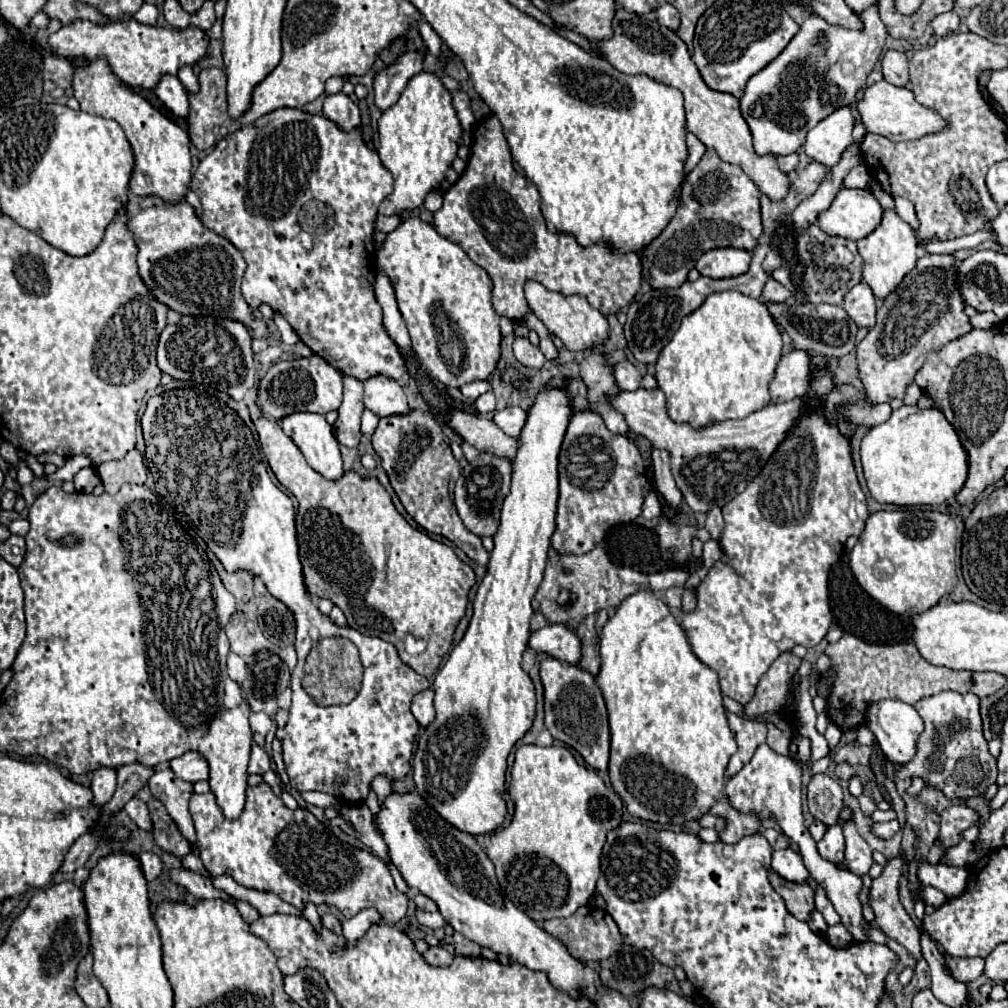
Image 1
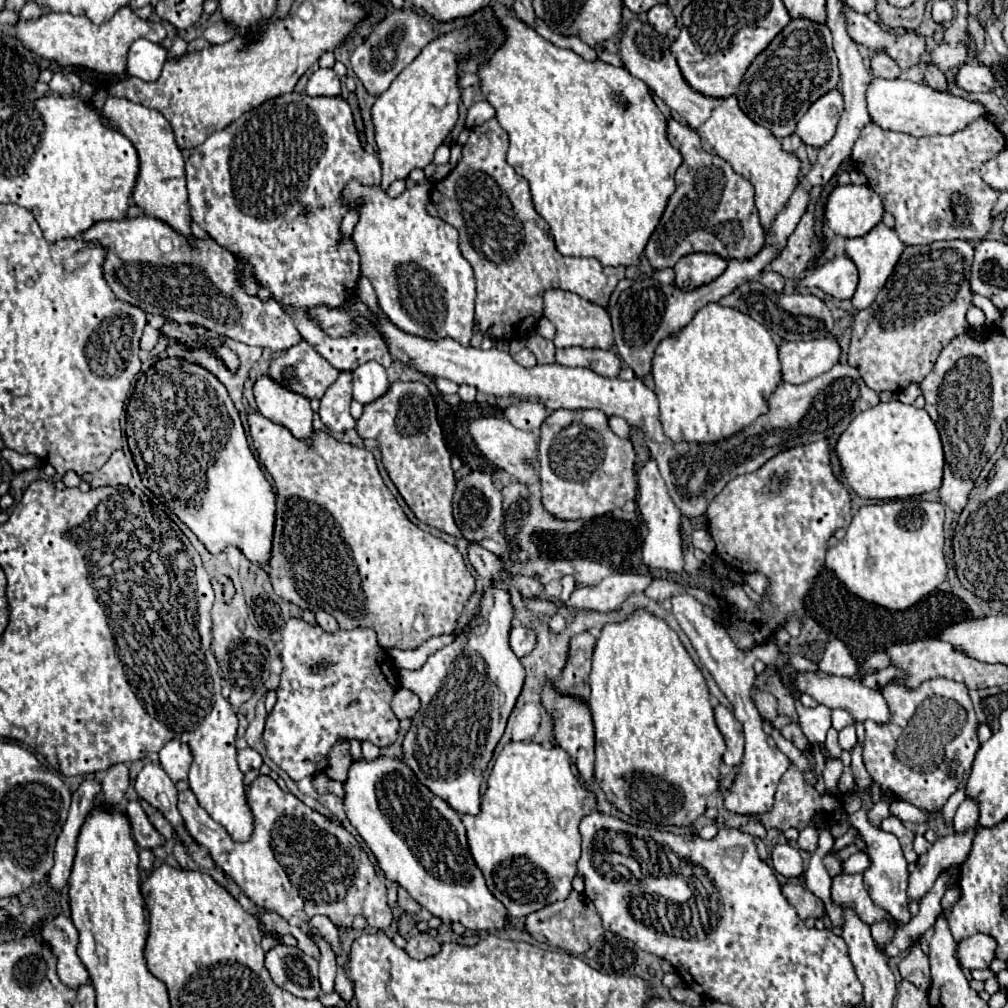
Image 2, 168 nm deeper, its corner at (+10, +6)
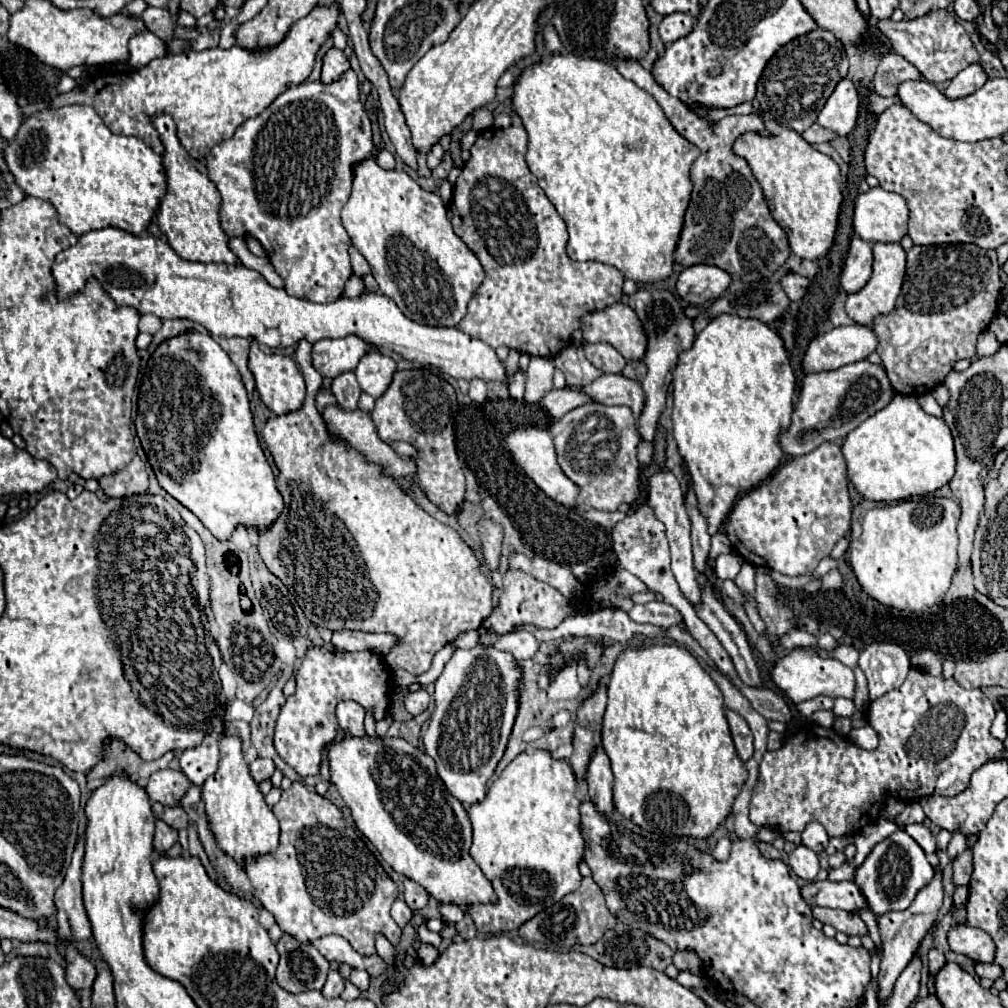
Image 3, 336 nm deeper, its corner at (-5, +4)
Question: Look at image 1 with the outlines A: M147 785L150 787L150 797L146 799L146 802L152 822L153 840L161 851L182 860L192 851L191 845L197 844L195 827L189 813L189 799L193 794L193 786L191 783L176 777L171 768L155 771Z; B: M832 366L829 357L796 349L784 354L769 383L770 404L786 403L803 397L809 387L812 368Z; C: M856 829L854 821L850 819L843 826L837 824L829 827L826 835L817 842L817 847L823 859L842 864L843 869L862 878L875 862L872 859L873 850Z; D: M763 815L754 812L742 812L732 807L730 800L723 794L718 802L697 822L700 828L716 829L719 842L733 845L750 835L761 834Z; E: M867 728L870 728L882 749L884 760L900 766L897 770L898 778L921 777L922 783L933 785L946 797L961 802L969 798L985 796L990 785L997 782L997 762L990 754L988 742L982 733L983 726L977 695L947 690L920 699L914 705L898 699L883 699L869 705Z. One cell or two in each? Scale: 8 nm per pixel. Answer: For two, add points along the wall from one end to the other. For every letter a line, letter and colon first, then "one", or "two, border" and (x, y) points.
A: two, border (150, 797), (157, 798), (163, 804), (179, 832), (191, 844)
B: one
C: two, border (843, 826), (842, 834), (845, 840), (845, 849), (841, 863)
D: two, border (708, 814), (712, 814), (722, 820), (723, 825), (718, 830)
E: two, border (913, 705), (923, 720), (924, 728), (917, 739), (913, 756), (899, 765)

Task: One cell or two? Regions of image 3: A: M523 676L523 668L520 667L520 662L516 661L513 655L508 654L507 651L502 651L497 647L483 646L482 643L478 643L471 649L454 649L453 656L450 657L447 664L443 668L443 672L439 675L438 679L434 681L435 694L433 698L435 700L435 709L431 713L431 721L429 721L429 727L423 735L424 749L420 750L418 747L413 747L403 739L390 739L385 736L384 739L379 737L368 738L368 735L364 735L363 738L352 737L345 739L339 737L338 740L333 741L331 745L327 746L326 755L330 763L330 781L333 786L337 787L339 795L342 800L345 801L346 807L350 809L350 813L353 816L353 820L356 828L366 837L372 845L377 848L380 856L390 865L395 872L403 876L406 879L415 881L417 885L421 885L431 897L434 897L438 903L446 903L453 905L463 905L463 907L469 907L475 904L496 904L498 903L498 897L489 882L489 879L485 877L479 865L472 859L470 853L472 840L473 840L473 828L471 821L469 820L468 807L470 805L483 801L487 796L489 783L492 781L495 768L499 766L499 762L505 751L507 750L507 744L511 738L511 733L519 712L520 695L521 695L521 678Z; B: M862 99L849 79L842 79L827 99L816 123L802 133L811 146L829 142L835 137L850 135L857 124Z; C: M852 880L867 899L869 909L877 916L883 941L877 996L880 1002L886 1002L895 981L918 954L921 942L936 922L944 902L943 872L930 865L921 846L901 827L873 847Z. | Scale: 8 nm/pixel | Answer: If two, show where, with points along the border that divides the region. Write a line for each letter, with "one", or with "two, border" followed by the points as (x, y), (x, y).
A: two, border (423, 749), (434, 760), (436, 772), (444, 786), (467, 807)
B: two, border (816, 123), (831, 130), (836, 136)
C: two, border (935, 869), (930, 881), (917, 892), (906, 908), (891, 910), (877, 916)

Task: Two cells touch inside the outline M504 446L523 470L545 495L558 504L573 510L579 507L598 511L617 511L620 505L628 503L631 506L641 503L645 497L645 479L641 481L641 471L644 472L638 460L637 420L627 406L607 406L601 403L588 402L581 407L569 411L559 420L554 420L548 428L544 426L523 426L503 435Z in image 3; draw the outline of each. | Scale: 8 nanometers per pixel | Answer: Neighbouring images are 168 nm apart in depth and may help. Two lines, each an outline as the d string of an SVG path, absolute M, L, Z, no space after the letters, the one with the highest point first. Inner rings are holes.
M588 402L572 409L561 419L554 420L548 426L548 431L554 441L559 466L565 476L579 489L576 498L579 507L612 512L617 511L624 503L635 506L643 501L646 487L644 477L641 481L641 471L644 472L644 469L638 460L640 434L637 420L629 407Z
M523 426L511 430L503 435L504 446L514 460L514 463L523 470L526 477L531 479L545 495L556 501L558 504L573 510L578 510L577 495L579 489L563 473L556 458L554 441L549 434L548 428L544 426Z

